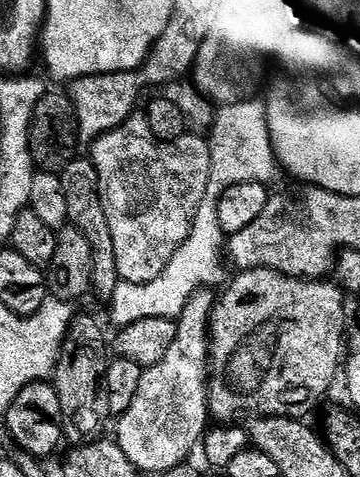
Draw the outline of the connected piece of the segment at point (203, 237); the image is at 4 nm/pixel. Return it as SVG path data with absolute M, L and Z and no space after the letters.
M250 100L236 106L222 106L216 112L218 114L213 122L213 135L208 135L207 138L211 160L210 182L207 183L205 197L199 202L191 232L155 280L143 285L118 281L115 292L109 299L109 314L116 329L130 327L138 320L176 319L196 291L217 285L220 287L221 252L223 256L225 235L217 220L217 201L239 184L272 183L275 159L264 105L260 101Z

